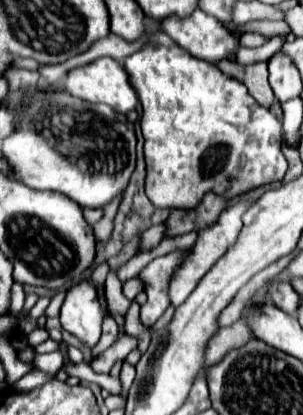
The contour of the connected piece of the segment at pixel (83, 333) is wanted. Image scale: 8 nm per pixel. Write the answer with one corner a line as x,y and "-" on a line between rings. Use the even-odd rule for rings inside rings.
82,282
66,292
60,308
60,324
88,348
94,348
102,336
102,318
94,286

